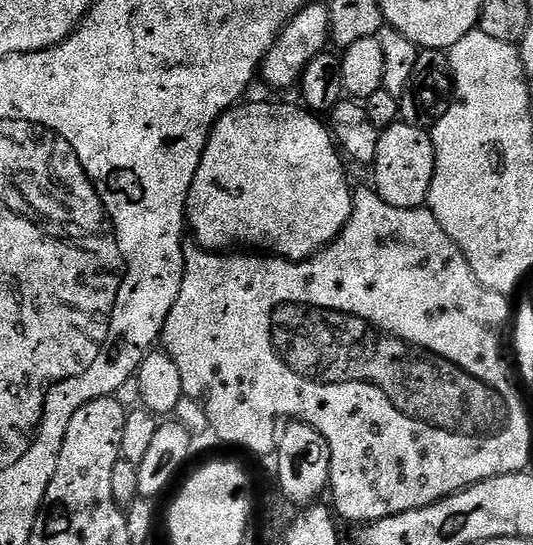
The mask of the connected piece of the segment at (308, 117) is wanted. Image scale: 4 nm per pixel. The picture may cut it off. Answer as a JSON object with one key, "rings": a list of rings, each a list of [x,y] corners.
{"rings":[[[250,104],[247,108],[235,106],[219,116],[210,135],[206,138],[206,145],[202,150],[200,166],[192,178],[190,188],[184,197],[184,220],[190,224],[190,232],[194,235],[193,243],[208,252],[222,252],[223,250],[257,250],[262,254],[269,254],[284,260],[307,260],[316,252],[321,252],[330,241],[338,236],[338,231],[344,227],[350,216],[350,201],[352,188],[346,185],[346,172],[342,169],[343,157],[340,155],[334,137],[330,135],[327,125],[322,124],[317,115],[293,108],[290,104]]]}

